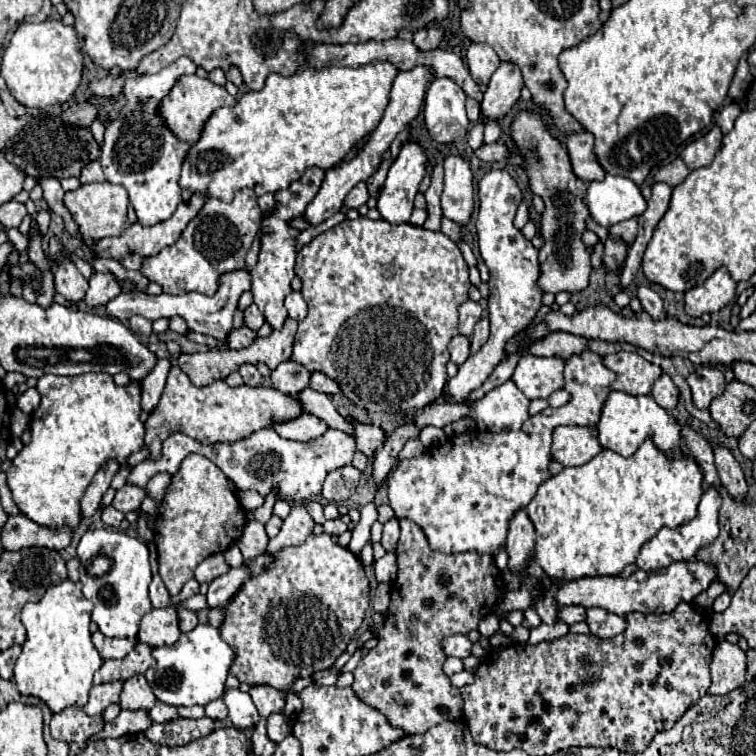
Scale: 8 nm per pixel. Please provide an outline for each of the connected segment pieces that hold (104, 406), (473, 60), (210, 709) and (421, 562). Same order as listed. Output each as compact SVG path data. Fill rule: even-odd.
M44 374L38 378L36 390L40 392L40 406L32 414L30 432L32 440L26 444L6 472L6 482L24 516L42 526L70 526L80 522L80 498L92 482L94 474L108 462L116 460L126 464L128 456L144 448L144 424L140 420L140 384L116 386L110 374L80 374L80 376L54 376Z
M470 44L468 46L468 68L472 78L486 86L488 80L492 78L492 72L496 72L496 68L500 66L500 58L492 52L492 48L484 46L484 44Z
M222 698L208 702L204 708L206 708L206 716L212 718L212 720L224 720L224 718L228 716L228 708L226 708L226 704L222 702Z
M400 520L400 528L402 528L402 534L400 534L400 540L398 540L398 546L396 546L396 558L398 558L398 578L396 582L392 584L392 600L390 600L390 608L388 608L388 616L392 616L394 620L384 620L384 626L380 628L378 632L378 646L372 648L358 664L358 668L354 670L354 684L352 684L352 690L356 692L356 696L360 700L364 700L366 704L370 704L372 708L376 708L378 712L382 712L392 726L396 728L402 728L406 734L422 734L426 732L428 728L444 722L444 720L452 720L452 718L458 718L462 716L462 696L460 696L460 690L456 686L450 684L450 678L444 674L442 670L442 664L446 660L446 654L442 650L442 640L448 638L448 636L454 636L454 634L468 634L470 630L474 630L478 626L478 620L492 614L496 610L496 604L500 600L500 596L504 594L504 580L502 580L502 574L494 562L494 556L492 554L478 554L478 552L462 552L462 554L442 554L442 552L434 552L428 544L428 538L424 536L422 528L412 522L412 520Z

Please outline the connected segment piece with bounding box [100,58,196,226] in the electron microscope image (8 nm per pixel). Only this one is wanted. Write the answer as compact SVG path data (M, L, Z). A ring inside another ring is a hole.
M178 58L166 68L162 68L158 74L136 76L128 80L122 92L126 104L120 108L120 114L106 124L100 164L108 182L122 184L128 190L130 204L134 206L138 222L142 226L154 226L168 220L182 202L178 178L184 156L188 154L188 148L192 148L192 144L176 138L172 128L164 124L160 108L164 96L168 96L176 80L180 80L182 76L192 76L194 72L196 66L192 60Z

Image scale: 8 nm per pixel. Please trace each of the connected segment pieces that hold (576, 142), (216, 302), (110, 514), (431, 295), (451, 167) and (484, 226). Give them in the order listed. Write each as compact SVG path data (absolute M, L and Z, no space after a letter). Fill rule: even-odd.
M590 132L570 134L566 138L566 148L568 148L568 156L572 162L574 174L580 180L586 180L586 182L604 180L606 172L604 172L604 168L600 168L600 162L596 160L594 136Z
M236 270L230 274L224 274L220 278L220 288L218 292L208 298L198 292L188 292L182 296L172 296L172 294L158 294L158 296L148 296L144 292L126 292L116 296L106 304L106 312L112 318L126 320L132 314L140 314L148 320L158 320L158 318L172 318L172 316L182 316L188 324L190 330L200 332L200 334L210 334L214 338L224 338L232 330L232 316L238 306L238 298L242 296L244 290L250 290L250 274L244 270Z
M104 506L104 508L102 508L102 520L104 520L104 524L116 528L116 526L120 526L120 522L124 520L124 514L122 514L120 510L112 508L112 506Z
M360 216L356 220L344 220L334 228L318 234L312 242L304 244L296 258L296 276L302 280L302 296L308 302L308 316L298 322L298 332L294 340L292 360L306 366L310 372L322 372L338 382L344 396L360 408L372 412L408 412L420 410L428 406L432 400L442 396L446 384L446 362L448 362L448 344L454 336L458 336L458 308L468 300L468 264L462 258L458 246L444 236L442 232L430 232L412 224L390 224L386 220L370 220L368 216Z
M450 154L444 162L442 212L456 224L466 224L474 210L472 170L464 156Z
M490 170L478 182L478 218L476 218L476 232L478 232L478 248L482 254L484 264L490 270L490 296L488 296L488 312L490 312L490 338L488 342L472 354L462 366L458 366L458 374L448 382L448 396L446 402L466 404L468 394L480 388L486 378L492 374L496 364L504 360L504 344L516 332L526 328L542 306L542 292L538 286L540 278L540 262L538 262L538 248L532 246L528 238L524 238L522 230L514 226L514 216L518 204L522 202L522 192L518 182L506 170Z

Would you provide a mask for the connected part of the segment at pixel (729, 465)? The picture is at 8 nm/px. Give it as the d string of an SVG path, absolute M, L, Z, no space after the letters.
M718 444L718 446L714 446L714 456L716 456L716 468L718 468L718 474L720 474L720 480L726 486L726 490L734 498L744 498L746 480L744 480L740 464L734 460L732 452L726 446Z

